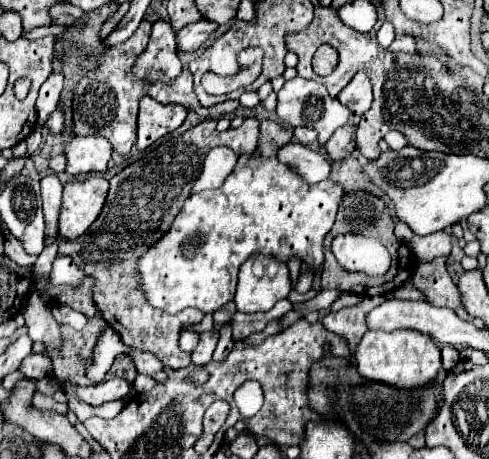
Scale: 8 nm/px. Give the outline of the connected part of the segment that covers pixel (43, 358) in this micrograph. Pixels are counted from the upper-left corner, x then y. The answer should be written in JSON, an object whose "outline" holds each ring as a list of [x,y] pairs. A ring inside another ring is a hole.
{"outline":[[[29,353],[23,359],[19,371],[29,379],[43,379],[53,373],[53,361],[45,353]]]}

